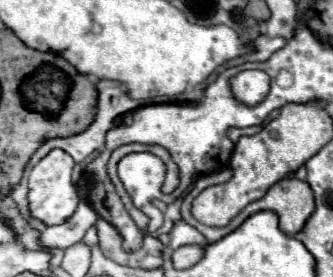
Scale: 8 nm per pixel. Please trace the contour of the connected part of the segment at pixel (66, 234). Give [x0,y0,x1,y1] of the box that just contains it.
[42,202,98,248]

